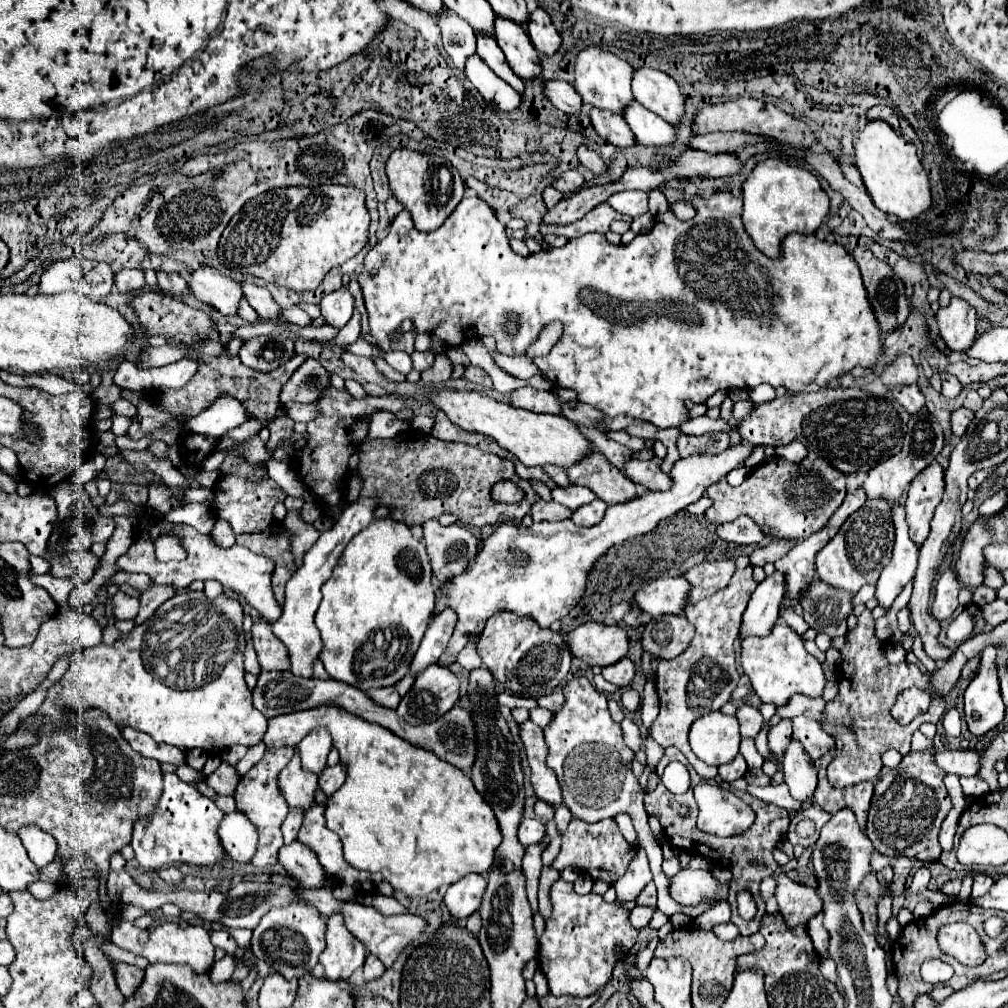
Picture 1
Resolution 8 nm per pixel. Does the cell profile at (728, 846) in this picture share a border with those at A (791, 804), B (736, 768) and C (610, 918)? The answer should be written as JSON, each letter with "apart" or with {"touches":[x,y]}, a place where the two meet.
{"A":{"touches":[772,802]},"B":"apart","C":"apart"}

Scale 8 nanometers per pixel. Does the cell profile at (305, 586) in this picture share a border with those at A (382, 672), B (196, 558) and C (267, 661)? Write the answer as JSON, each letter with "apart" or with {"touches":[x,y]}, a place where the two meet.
{"A":{"touches":[325,582]},"B":{"touches":[278,617]},"C":{"touches":[282,643]}}

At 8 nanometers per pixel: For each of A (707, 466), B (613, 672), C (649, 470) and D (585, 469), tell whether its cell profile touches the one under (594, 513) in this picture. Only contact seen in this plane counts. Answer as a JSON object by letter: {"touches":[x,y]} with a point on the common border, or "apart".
{"A":{"touches":[588,526]},"B":"apart","C":"apart","D":{"touches":[602,500]}}

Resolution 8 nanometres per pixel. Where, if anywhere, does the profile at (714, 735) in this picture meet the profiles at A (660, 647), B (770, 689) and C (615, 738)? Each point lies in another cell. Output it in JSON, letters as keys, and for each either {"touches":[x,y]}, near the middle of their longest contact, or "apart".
{"A":"apart","B":"apart","C":"apart"}

